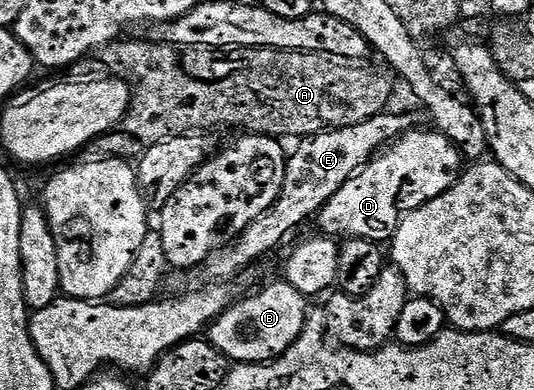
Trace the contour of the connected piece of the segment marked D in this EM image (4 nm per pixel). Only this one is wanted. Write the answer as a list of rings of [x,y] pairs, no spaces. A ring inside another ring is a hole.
[[[408,130],[382,149],[364,168],[343,183],[317,213],[318,231],[332,238],[390,241],[407,213],[445,194],[461,175],[461,157],[449,138],[439,132]]]

